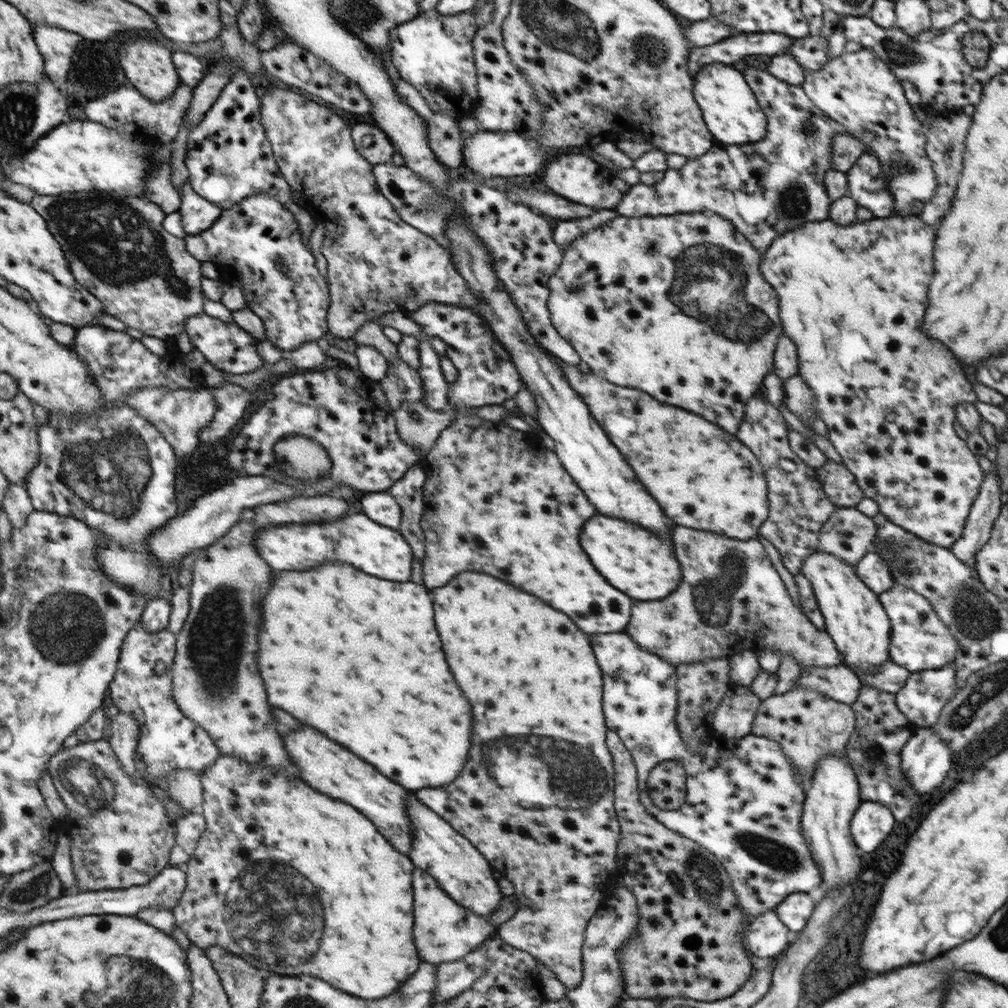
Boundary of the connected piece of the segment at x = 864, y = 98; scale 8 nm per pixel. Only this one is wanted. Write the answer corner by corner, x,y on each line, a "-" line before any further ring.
867,49
849,53
843,52
834,57
820,70
805,70
805,80
801,85
813,98
813,103
826,116
845,125
845,132
865,144
865,154
875,156
881,172
891,178
896,215
911,215
913,202
928,202
937,192
937,174
933,162
927,155
930,124
921,120
906,98
902,80
894,76
893,70

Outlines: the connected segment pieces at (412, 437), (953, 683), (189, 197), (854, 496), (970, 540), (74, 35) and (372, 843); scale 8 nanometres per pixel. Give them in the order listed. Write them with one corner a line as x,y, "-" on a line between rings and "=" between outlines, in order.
420,401
403,402
394,411
400,439
426,455
434,447
439,435
454,422
454,417
456,412
434,411
=
953,662
934,670
911,672
902,690
895,694
898,710
903,712
916,727
927,728
932,726
940,718
945,704
958,694
956,674
956,666
=
191,182
183,185
183,205
181,214
186,232
190,235
202,234
210,230
222,219
225,210
193,189
=
826,459
824,466
818,467
817,471
826,496
840,508
855,508
865,497
861,486
857,484
857,478
844,464
=
997,466
994,472
986,472
986,480
982,484
981,492
977,494
977,499
973,502
973,508
969,512
968,522
965,523
964,534
953,545
950,550
967,565
970,565
975,570
974,558
976,558
976,552
980,551
980,548
988,542
990,533
993,527
993,522
1000,514
1001,506
1003,503
1000,501
1000,480
998,480
998,474
996,474
=
36,26
35,35
45,54
46,73
69,96
69,75
74,64
76,49
84,42
82,34
56,26
=
223,754
214,766
206,767
203,771
203,781
205,784
203,814
207,818
208,830
203,834
195,854
196,858
186,864
185,869
189,874
187,889
180,906
175,910
177,924
185,930
194,944
206,950
216,945
226,947
230,953
234,952
264,972
271,971
294,977
298,975
318,977
330,981
330,984
336,988
349,992
352,996
362,997
364,1000
378,1000
387,997
398,986
401,986
406,978
410,978
414,972
418,971
422,958
418,955
412,935
412,873
416,866
411,857
398,851
398,848
378,830
373,821
358,809
352,808
350,803
346,804
342,800
330,798
328,794
315,789
302,778
297,779
284,771
276,771
266,765
257,765
234,755

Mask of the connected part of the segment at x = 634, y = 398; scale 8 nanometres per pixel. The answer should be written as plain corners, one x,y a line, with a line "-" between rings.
549,355
561,366
613,444
625,458
630,456
630,464
638,468
642,484
666,508
668,518
680,526
702,528
738,540
758,537
762,522
769,518
765,470
756,454
738,437
702,416
668,406
647,392
612,384
592,372
582,372
579,364
574,366

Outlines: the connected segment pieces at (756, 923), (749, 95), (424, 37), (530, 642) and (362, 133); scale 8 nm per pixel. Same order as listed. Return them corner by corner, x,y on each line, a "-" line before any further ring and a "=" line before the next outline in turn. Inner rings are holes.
774,910
754,916
744,935
749,952
760,958
776,958
788,944
788,928
=
710,64
705,66
696,74
698,80
698,104
702,104
705,123
710,124
709,131
713,133
717,142
726,145
741,145
746,143
757,143
765,138
768,126
766,126
765,112
760,110
754,92
744,82
742,74
730,66
724,64
=
434,9
394,27
390,33
391,61
401,80
417,88
434,112
450,112
458,122
473,116
480,99
474,48
477,30
472,14
442,16
=
474,571
461,573
462,576
458,576
458,580
454,580
454,584
446,583
446,588
440,587
438,592
434,592
434,610
436,610
434,620
436,620
438,634
442,638
442,648
444,648
446,660
450,664
450,670
452,670
458,686
462,688
462,692
466,694
466,698
470,700
470,704
474,708
474,732
472,732
474,746
472,746
468,762
465,762
462,772
454,782
440,788
422,788
416,792
416,796
424,804
430,804
430,808
434,808
434,812
440,816
446,816
446,820
450,820
449,823
454,824
454,828
462,828
462,833
466,832
466,836
470,836
470,840
474,840
474,844
478,844
478,848
482,848
482,852
486,852
486,856
490,856
489,863
494,864
494,872
498,872
498,878
506,878
514,885
514,895
518,898
518,911
510,920
498,926
496,934
506,944
526,952
538,962
542,962
568,990
576,989
583,977
582,947
586,926
602,902
602,892
606,888
608,876
616,868
616,848
618,848
618,840
620,840
620,826
618,826
618,818
616,818
616,811
612,804
615,787
615,780
612,780
612,776
615,775
615,770
612,770
612,755
607,746
608,742
604,742
604,738
608,738
608,735
602,706
602,672
596,664
596,658
594,658
594,652
592,652
592,646
590,646
586,634
566,614
554,610
552,606
546,606
540,598
536,598
532,594
526,594
494,576
488,576
488,573
-
498,758
519,758
522,764
524,763
518,774
518,780
512,782
514,794
518,794
518,798
514,800
516,804
510,802
506,792
494,782
496,772
498,772
498,768
496,768
-
482,762
486,762
490,776
482,776
484,774
=
358,123
353,128
356,150
371,164
391,161
396,148
387,134
375,124

